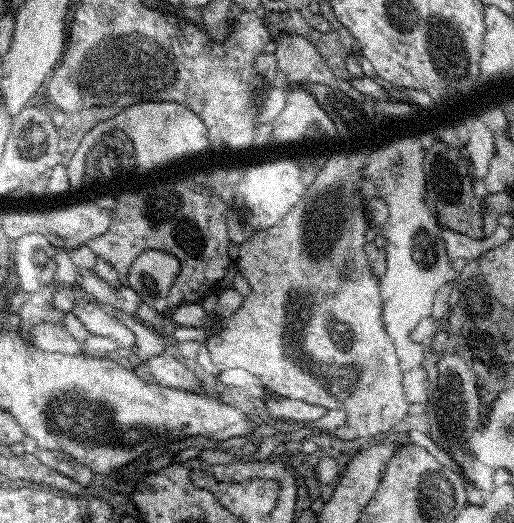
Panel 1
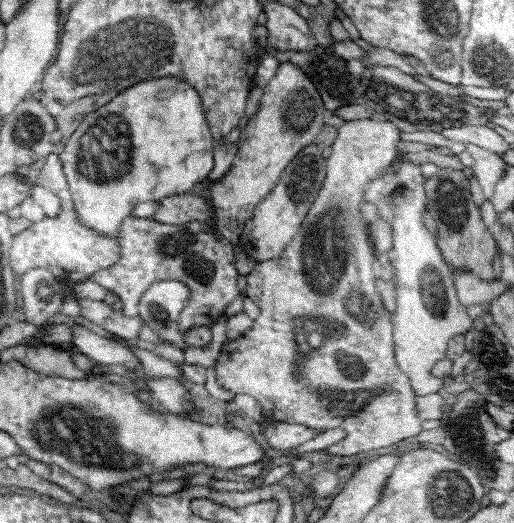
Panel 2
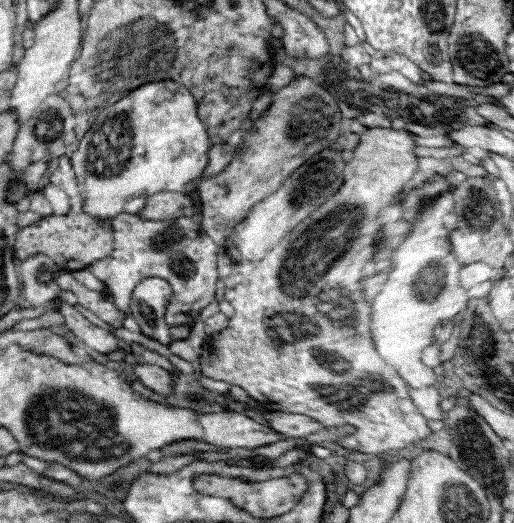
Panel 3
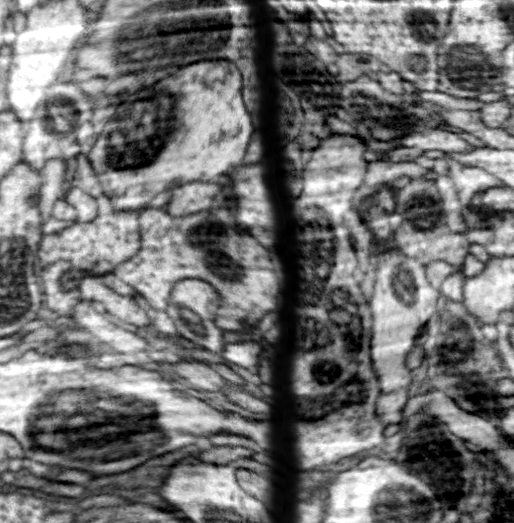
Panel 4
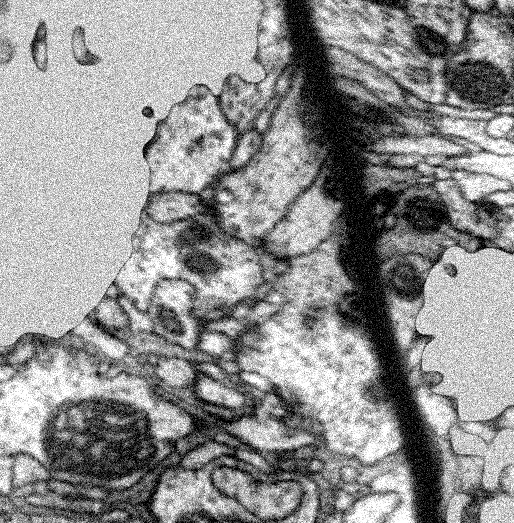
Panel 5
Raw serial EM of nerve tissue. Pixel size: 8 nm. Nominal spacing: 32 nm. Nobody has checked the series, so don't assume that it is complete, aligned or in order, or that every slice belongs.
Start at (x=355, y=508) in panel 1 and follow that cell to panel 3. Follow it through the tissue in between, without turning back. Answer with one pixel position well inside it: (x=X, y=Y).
(x=366, y=522)

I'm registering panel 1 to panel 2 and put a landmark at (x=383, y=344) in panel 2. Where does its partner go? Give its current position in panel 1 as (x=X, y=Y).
(x=372, y=306)

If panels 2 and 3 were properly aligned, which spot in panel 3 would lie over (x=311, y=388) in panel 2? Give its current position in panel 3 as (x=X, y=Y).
(x=300, y=381)

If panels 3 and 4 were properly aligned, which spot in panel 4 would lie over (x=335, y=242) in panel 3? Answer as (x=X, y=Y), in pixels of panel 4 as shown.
(x=320, y=249)

